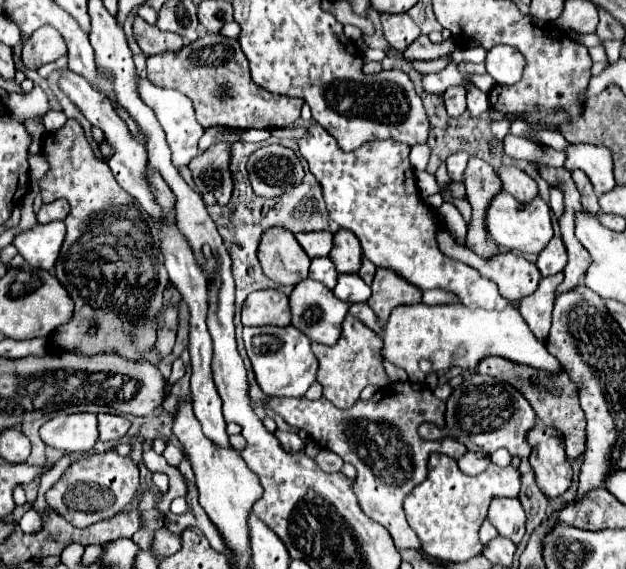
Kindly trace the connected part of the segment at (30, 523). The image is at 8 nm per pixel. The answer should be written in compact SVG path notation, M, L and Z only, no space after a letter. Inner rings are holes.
M32 508L25 512L19 522L19 526L24 533L35 533L41 529L41 518ZM37 527L39 528L35 530Z

